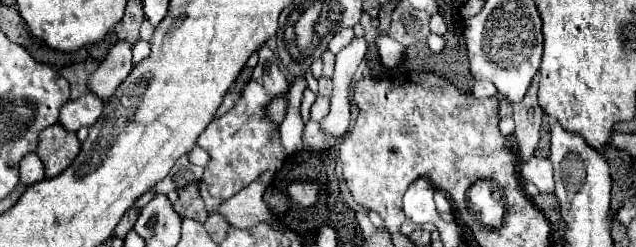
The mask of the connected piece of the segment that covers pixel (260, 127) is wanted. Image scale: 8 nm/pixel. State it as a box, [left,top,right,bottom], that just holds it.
[197,45,289,199]

